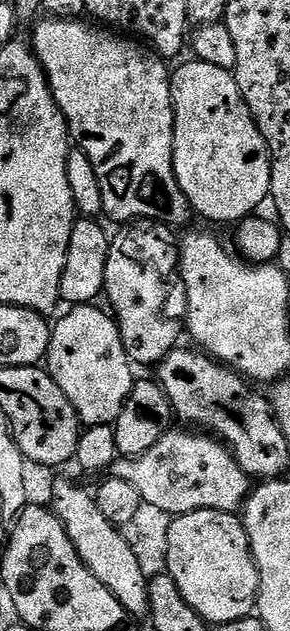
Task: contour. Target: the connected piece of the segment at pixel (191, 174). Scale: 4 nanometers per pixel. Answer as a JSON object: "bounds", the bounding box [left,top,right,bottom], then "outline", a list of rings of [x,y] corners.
{"bounds":[171,58,273,225],"outline":[[[196,58],[182,66],[171,76],[171,94],[173,95],[173,173],[189,200],[189,207],[205,220],[214,220],[217,224],[236,225],[246,216],[254,215],[261,203],[270,199],[269,187],[273,162],[269,147],[249,113],[245,99],[237,85],[236,75],[228,68],[211,66]]]}

